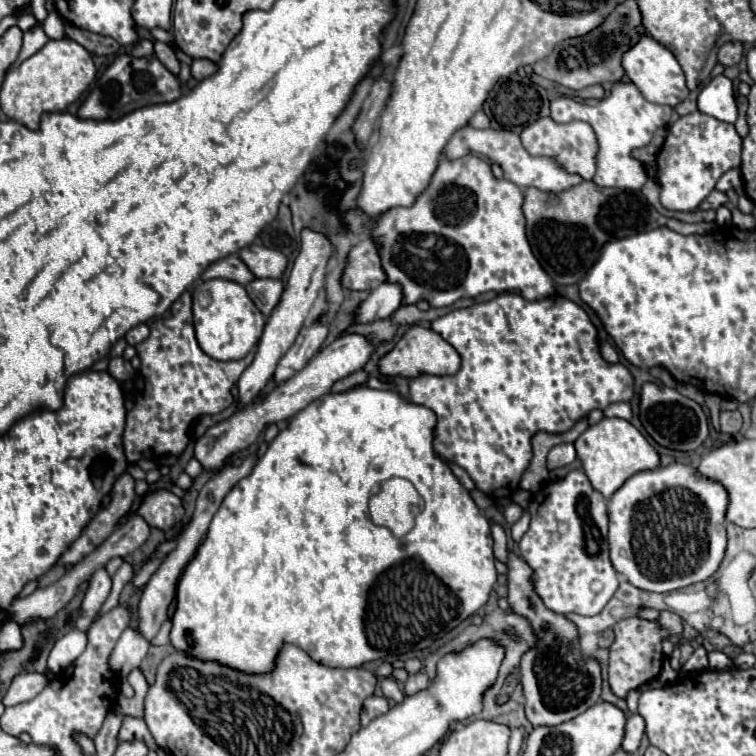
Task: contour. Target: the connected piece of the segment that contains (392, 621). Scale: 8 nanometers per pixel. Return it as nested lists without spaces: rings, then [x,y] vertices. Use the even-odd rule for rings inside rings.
[[[353,386],[345,392],[327,392],[325,396],[311,402],[307,408],[299,410],[287,420],[287,428],[277,434],[269,444],[267,452],[255,462],[249,476],[239,480],[233,490],[225,496],[221,508],[211,520],[209,532],[193,560],[185,566],[183,576],[177,586],[177,610],[173,614],[171,644],[177,650],[189,652],[191,656],[201,656],[201,660],[217,660],[219,664],[229,664],[231,668],[241,668],[243,672],[269,672],[273,660],[283,644],[295,644],[303,648],[315,662],[331,668],[355,668],[371,660],[385,656],[399,656],[411,650],[423,650],[435,640],[451,632],[465,618],[475,614],[487,600],[497,582],[495,558],[493,558],[493,538],[487,518],[479,512],[471,494],[453,476],[447,460],[443,460],[433,450],[433,432],[437,426],[437,416],[433,410],[403,400],[395,390],[375,390],[369,386]],[[389,478],[409,480],[421,494],[425,508],[415,520],[415,528],[403,536],[395,538],[389,528],[377,526],[369,514],[369,498],[377,494],[377,484]]]

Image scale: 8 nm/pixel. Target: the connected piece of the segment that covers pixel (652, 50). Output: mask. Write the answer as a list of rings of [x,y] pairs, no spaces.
[[[643,36],[629,52],[625,52],[625,72],[631,78],[631,82],[639,88],[639,92],[645,96],[649,102],[659,102],[659,104],[679,104],[683,98],[689,96],[689,88],[685,86],[685,74],[673,56],[665,46],[655,42],[651,36]]]

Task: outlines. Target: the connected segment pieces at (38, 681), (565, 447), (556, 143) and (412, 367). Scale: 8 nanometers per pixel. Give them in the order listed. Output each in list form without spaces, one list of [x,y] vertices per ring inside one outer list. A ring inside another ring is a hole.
[[[25,670],[25,672],[21,672],[13,678],[13,684],[9,686],[9,690],[3,698],[3,704],[5,706],[15,706],[15,704],[33,700],[47,686],[47,682],[49,680],[45,678],[45,674]]]
[[[563,443],[555,446],[549,454],[547,454],[547,464],[549,468],[561,468],[571,464],[577,458],[575,447],[572,443]]]
[[[545,118],[545,120],[537,120],[529,128],[525,128],[525,132],[521,132],[521,140],[523,140],[525,150],[531,156],[553,156],[567,172],[577,172],[585,180],[593,178],[593,172],[595,172],[593,156],[597,154],[597,142],[593,136],[593,128],[589,128],[589,124],[585,124],[585,122],[557,124],[551,118]]]
[[[419,324],[411,326],[407,330],[407,334],[397,342],[397,346],[379,362],[381,372],[389,378],[393,376],[407,376],[407,378],[415,378],[419,374],[435,374],[435,376],[447,376],[447,374],[455,374],[461,366],[461,358],[457,354],[457,350],[443,340],[437,332],[433,332],[431,328],[423,328]]]

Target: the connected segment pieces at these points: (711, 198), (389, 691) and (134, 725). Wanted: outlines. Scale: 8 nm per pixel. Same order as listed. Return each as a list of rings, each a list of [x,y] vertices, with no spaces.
[[[713,190],[713,192],[705,198],[705,202],[699,206],[699,210],[709,210],[709,208],[717,210],[717,208],[723,206],[725,202],[727,202],[727,196],[725,196],[723,192],[719,192],[719,190]]]
[[[389,676],[389,678],[385,678],[385,680],[381,682],[381,690],[383,690],[385,698],[389,698],[389,700],[393,700],[393,702],[397,702],[397,704],[405,698],[405,694],[399,690],[399,686],[397,686],[397,682],[395,682],[393,676]]]
[[[125,716],[125,724],[119,730],[119,740],[145,740],[145,744],[149,744],[151,750],[157,750],[157,746],[153,744],[151,732],[147,730],[147,724],[143,718],[133,718],[133,716]]]

